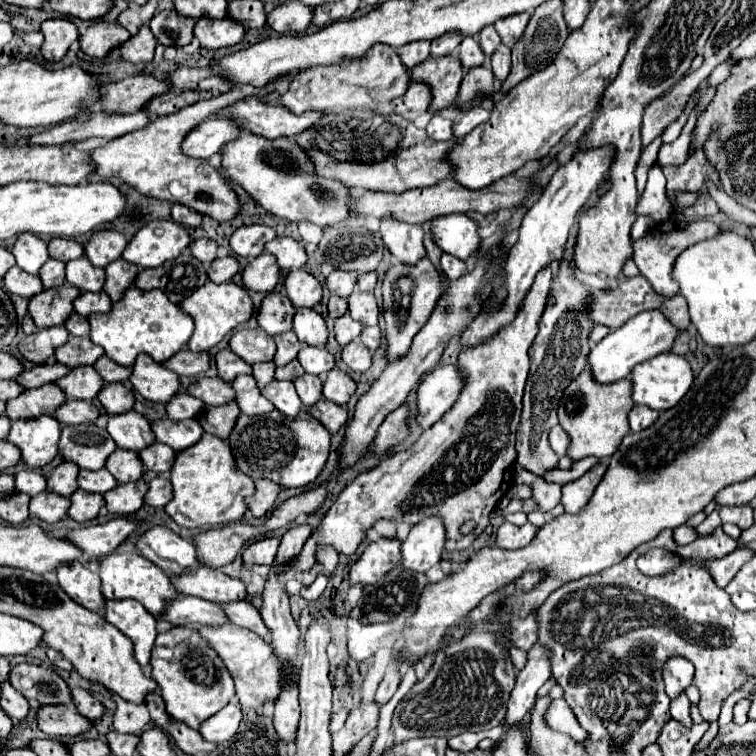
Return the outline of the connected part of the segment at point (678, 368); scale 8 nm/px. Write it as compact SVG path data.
M663 353L663 355L655 355L649 361L639 363L639 367L633 367L631 381L633 381L631 397L637 405L647 405L655 411L665 411L675 407L683 399L683 395L689 391L693 383L693 373L685 357L679 357L675 353Z

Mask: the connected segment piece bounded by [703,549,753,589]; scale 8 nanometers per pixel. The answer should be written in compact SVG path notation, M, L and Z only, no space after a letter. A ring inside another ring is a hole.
M735 549L733 553L721 557L721 559L713 559L711 563L703 563L703 569L709 571L709 575L721 589L725 589L725 585L731 581L731 577L735 577L735 573L753 557L751 549Z

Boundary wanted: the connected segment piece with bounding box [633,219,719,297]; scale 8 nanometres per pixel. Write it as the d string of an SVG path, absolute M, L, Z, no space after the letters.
M703 219L703 221L693 221L689 223L689 227L685 229L671 229L671 231L663 231L663 229L655 229L651 233L647 233L643 239L635 241L633 243L633 261L635 265L639 267L641 275L651 283L651 287L655 289L657 295L661 297L675 297L679 293L679 285L675 283L675 279L671 277L671 271L673 271L673 263L675 259L693 243L697 241L703 241L703 239L709 239L711 235L717 235L719 233L719 227L709 221L709 219Z

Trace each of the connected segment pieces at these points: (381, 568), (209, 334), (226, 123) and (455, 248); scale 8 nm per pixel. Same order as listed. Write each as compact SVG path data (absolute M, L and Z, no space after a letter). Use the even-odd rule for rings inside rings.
M379 539L369 543L357 563L349 569L351 585L373 585L383 575L387 575L401 561L401 541L399 539Z
M207 281L203 287L199 287L193 295L189 295L181 303L181 309L185 313L189 313L193 317L193 321L195 321L195 333L187 343L187 347L191 351L209 351L229 331L233 331L237 325L249 321L251 315L255 313L255 307L253 307L253 301L251 301L247 289L243 285L239 285L239 283L235 283L235 281L221 283L221 285Z
M213 115L211 119L193 127L183 139L183 151L193 159L207 159L223 149L231 139L239 137L239 127L233 119L223 115Z
M441 215L429 223L429 231L441 251L465 261L479 249L477 223L467 215Z

